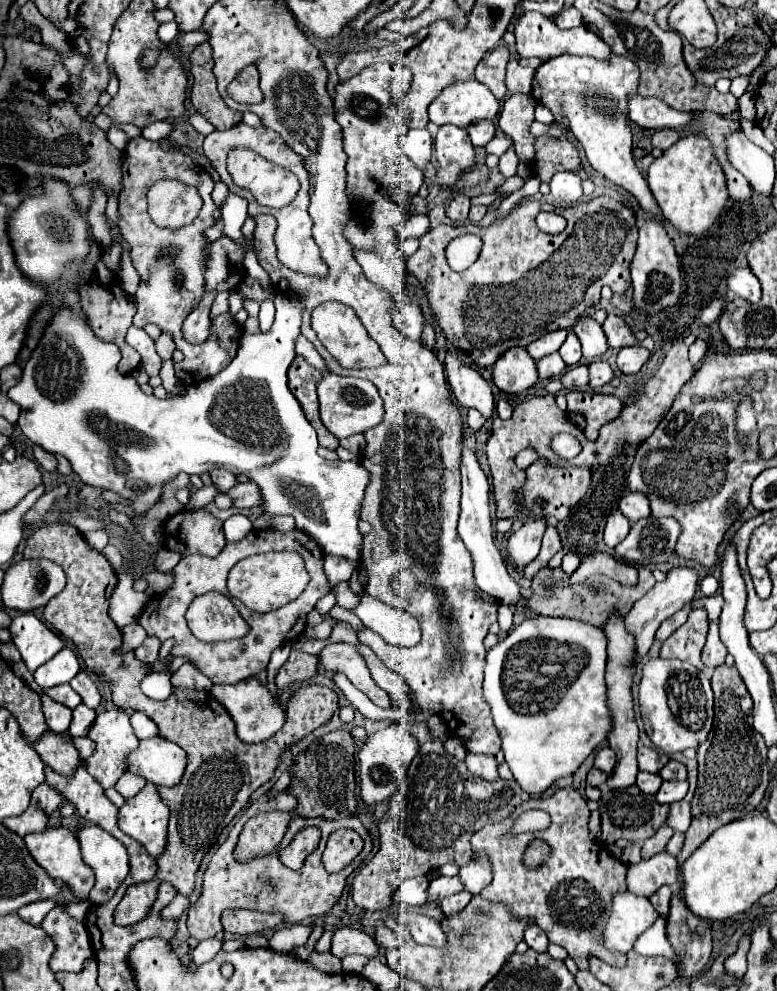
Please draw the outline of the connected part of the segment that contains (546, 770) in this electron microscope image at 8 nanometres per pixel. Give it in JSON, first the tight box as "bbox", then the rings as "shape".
{"bbox":[485,617,611,793],"shape":[[[533,617],[523,621],[519,627],[497,643],[487,653],[485,701],[491,705],[495,727],[501,735],[501,749],[515,781],[527,793],[545,791],[555,779],[573,775],[577,767],[587,759],[591,751],[607,743],[611,729],[611,715],[607,709],[607,687],[605,687],[605,665],[607,665],[607,639],[601,627],[595,627],[577,619],[561,617]]]}

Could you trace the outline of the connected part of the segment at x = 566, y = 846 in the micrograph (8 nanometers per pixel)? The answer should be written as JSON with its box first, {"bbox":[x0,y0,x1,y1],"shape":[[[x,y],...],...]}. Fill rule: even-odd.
{"bbox":[470,787,627,971],"shape":[[[565,787],[565,789],[559,789],[557,793],[553,793],[547,799],[529,799],[527,803],[521,803],[509,815],[509,819],[503,819],[499,823],[487,825],[487,827],[481,827],[479,831],[475,831],[475,835],[471,835],[470,840],[472,851],[489,851],[489,857],[491,857],[491,863],[493,863],[493,881],[479,895],[483,899],[489,899],[489,901],[501,901],[501,903],[511,905],[513,913],[519,915],[519,917],[533,917],[535,923],[547,933],[551,943],[557,943],[557,945],[567,949],[569,957],[577,963],[577,967],[581,971],[589,969],[589,959],[591,957],[599,957],[599,959],[603,959],[605,963],[609,963],[613,967],[625,967],[625,963],[627,963],[625,955],[609,953],[597,943],[597,937],[603,931],[603,927],[605,927],[605,923],[609,919],[609,913],[611,913],[611,897],[613,897],[613,893],[615,891],[625,891],[627,885],[625,885],[625,865],[621,861],[617,861],[613,855],[609,855],[599,843],[595,843],[589,837],[589,831],[587,831],[589,815],[591,815],[591,811],[587,807],[587,801],[573,787]],[[527,809],[543,809],[543,811],[547,811],[551,815],[551,825],[545,831],[535,833],[535,835],[507,837],[505,833],[509,831],[513,821]],[[535,839],[545,841],[549,845],[551,853],[539,865],[539,869],[527,869],[525,863],[523,863],[523,853],[529,847],[529,843],[535,841]]]}

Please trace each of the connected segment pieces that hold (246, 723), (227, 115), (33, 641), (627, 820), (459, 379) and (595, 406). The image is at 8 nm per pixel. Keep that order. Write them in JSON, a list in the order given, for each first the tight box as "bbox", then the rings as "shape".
[{"bbox":[211,677,285,743],"shape":[[[247,677],[233,685],[213,685],[211,693],[217,697],[219,703],[231,713],[237,725],[237,737],[245,743],[261,743],[275,735],[285,723],[285,709],[277,701],[277,695],[271,693],[259,679]]]},{"bbox":[191,41,241,131],"shape":[[[207,41],[199,43],[191,53],[191,75],[191,103],[215,129],[225,131],[241,123],[241,113],[229,109],[217,91],[217,83],[213,81],[211,45]]]},{"bbox":[9,613,63,673],"shape":[[[31,613],[15,617],[9,625],[9,631],[15,647],[21,653],[21,659],[25,661],[31,673],[63,649],[61,637],[47,629],[45,623],[41,623]]]},{"bbox":[601,785,669,843],"shape":[[[637,785],[627,787],[627,789],[617,789],[617,791],[607,791],[601,797],[601,825],[603,825],[603,843],[615,843],[617,839],[625,837],[627,841],[645,841],[649,839],[667,819],[669,805],[657,803],[655,795],[645,795],[639,791]]]},{"bbox":[445,351,495,419],"shape":[[[447,351],[445,371],[459,405],[467,409],[477,409],[485,419],[489,419],[495,411],[495,401],[489,383],[473,367],[461,363],[455,351]]]},{"bbox":[567,393,621,441],"shape":[[[567,393],[567,407],[583,413],[587,419],[587,439],[595,441],[599,429],[621,413],[621,401],[615,395],[599,395],[599,393]]]}]

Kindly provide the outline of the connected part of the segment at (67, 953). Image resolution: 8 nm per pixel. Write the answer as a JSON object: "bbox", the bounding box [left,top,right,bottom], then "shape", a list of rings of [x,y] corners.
{"bbox":[41,905,93,973],"shape":[[[59,905],[43,919],[41,929],[53,939],[55,953],[49,961],[51,971],[79,973],[83,963],[93,955],[91,937],[83,923],[71,919]]]}

